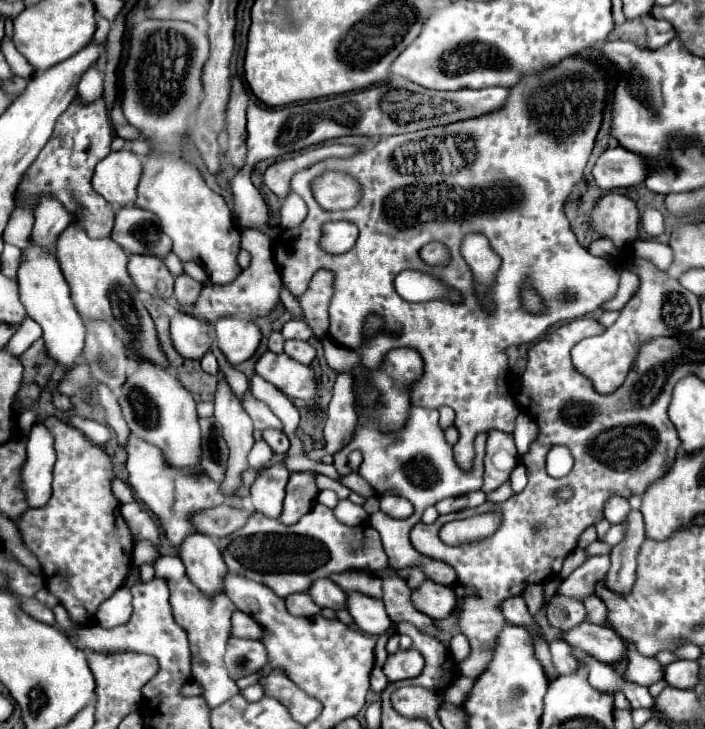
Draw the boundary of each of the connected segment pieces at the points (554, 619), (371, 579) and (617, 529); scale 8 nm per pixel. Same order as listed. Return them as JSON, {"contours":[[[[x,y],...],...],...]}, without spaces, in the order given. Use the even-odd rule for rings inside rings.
{"contours":[[[[555,594],[545,604],[545,610],[547,610],[549,624],[555,628],[561,628],[561,630],[569,630],[587,618],[583,602],[569,600],[569,596],[557,596]]],[[[353,570],[353,572],[341,572],[341,574],[333,574],[329,576],[337,586],[341,586],[341,590],[345,592],[363,592],[367,596],[373,598],[381,598],[381,580],[371,574],[371,572],[361,572],[361,570]]],[[[617,524],[617,526],[611,526],[609,528],[609,532],[601,538],[601,542],[605,542],[605,544],[609,544],[609,546],[615,546],[617,542],[621,542],[623,540],[623,526],[621,524]]]]}

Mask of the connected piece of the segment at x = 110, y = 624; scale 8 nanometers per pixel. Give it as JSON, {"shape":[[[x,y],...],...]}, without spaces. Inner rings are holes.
{"shape":[[[121,588],[111,598],[107,598],[97,610],[97,624],[103,628],[115,628],[125,624],[129,616],[131,616],[131,592],[129,588]]]}

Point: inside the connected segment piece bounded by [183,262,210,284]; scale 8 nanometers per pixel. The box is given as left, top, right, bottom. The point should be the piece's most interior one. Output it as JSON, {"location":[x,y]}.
{"location":[195,271]}

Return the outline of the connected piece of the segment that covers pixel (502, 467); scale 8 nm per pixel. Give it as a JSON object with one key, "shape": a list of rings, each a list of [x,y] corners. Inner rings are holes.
{"shape":[[[491,430],[487,432],[485,448],[485,474],[483,474],[483,492],[489,494],[509,480],[511,470],[517,466],[517,450],[513,434]]]}

